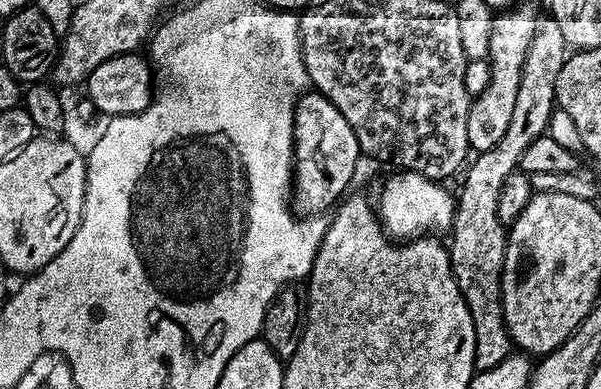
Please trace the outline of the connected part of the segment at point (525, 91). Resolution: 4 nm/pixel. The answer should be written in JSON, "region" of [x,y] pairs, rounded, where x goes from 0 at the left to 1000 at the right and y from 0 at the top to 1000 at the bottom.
{"region":[[[918,41],[902,44],[894,59],[894,90],[884,103],[884,123],[870,170],[864,239],[857,244],[857,280],[850,285],[850,319],[844,319],[844,342],[837,347],[837,360],[830,360],[830,370],[824,370],[824,380],[799,388],[779,419],[767,501],[762,496],[757,509],[750,594],[754,614],[745,614],[744,640],[764,751],[777,781],[777,802],[784,802],[784,833],[790,833],[794,951],[815,951],[837,936],[837,925],[844,925],[857,900],[847,869],[834,769],[844,584],[830,566],[830,494],[837,483],[837,463],[844,463],[844,452],[865,429],[877,370],[915,332],[913,311],[920,303],[920,283],[923,293],[927,260],[923,206],[930,206],[930,185],[943,165],[940,136],[943,121],[937,82],[930,82],[930,62]]]}

